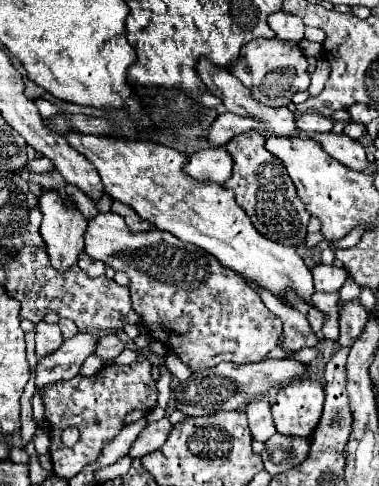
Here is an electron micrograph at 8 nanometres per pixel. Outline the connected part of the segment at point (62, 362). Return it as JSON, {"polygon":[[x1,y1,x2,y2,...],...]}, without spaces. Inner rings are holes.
{"polygon":[[78,333,76,337,66,339,58,351,42,357,36,365,36,371,34,371,36,387,42,389,48,383,56,383,56,381,76,377,84,359,88,355,92,355,94,343,96,343,94,335]]}

